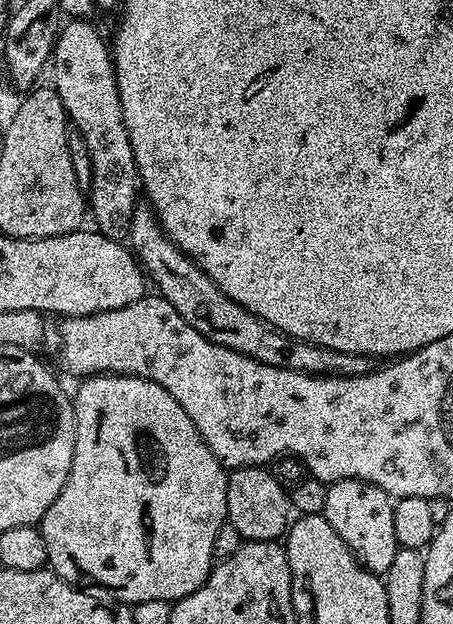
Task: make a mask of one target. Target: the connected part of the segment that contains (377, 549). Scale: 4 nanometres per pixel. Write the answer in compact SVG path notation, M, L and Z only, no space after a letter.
M345 479L329 484L324 497L324 509L321 515L340 533L344 545L357 557L363 567L374 575L385 576L392 566L399 545L396 541L396 529L392 526L392 513L395 500L384 489L359 479Z

